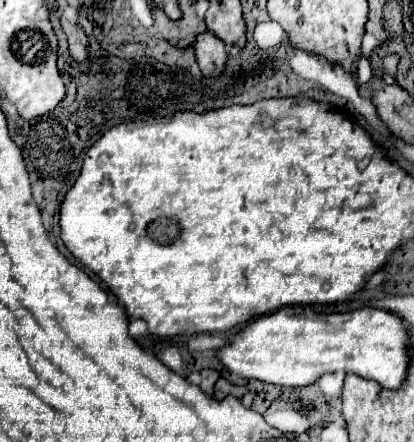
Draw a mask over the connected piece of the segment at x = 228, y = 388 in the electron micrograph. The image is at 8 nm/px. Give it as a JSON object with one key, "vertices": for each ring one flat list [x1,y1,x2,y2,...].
{"vertices":[[220,377,220,379,218,379,218,383,216,383,214,397,216,397,216,399,224,399,224,397,228,397,228,395,234,395,234,397,242,399,246,393,248,393,248,387,232,385,232,383,228,383,226,379,222,379,222,377]]}

